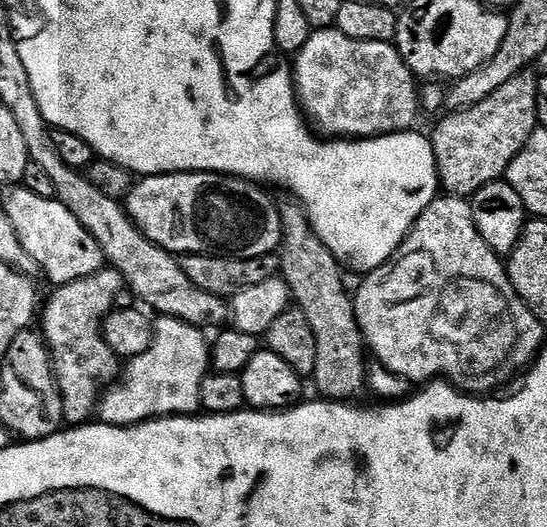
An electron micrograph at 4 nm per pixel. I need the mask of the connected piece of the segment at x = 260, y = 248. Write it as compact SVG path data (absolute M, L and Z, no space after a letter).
M189 172L186 174L153 174L144 176L133 185L126 195L126 209L132 223L154 244L161 246L166 252L183 256L186 254L219 254L226 258L260 258L263 254L276 254L284 240L284 228L280 224L280 211L277 203L272 203L268 194L263 194L259 185L246 182L242 178L234 178L226 174L202 174Z

